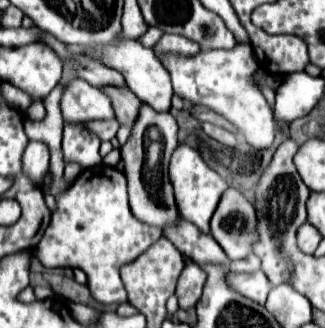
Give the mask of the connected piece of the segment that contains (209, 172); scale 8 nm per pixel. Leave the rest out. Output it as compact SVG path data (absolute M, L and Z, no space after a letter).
M180 144L176 148L176 152L172 154L170 180L172 180L174 192L176 192L176 204L180 204L180 216L184 216L184 220L196 224L202 232L210 232L210 218L212 218L224 190L228 188L228 182L202 160L198 150L194 150L186 144Z

